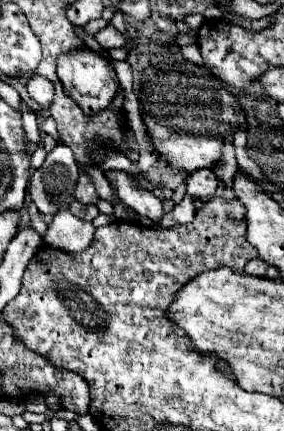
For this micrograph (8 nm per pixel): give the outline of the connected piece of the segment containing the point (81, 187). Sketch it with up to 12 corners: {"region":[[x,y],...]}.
{"region":[[87,171],[79,177],[75,199],[97,205],[97,189]]}

